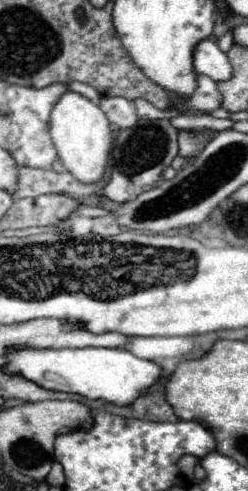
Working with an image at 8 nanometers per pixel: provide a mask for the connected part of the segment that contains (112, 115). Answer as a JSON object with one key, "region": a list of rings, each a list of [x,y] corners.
{"region":[[[104,95],[100,99],[100,109],[106,113],[108,121],[118,129],[128,129],[128,127],[138,123],[134,101],[128,101],[124,97],[108,97],[108,95]]]}

